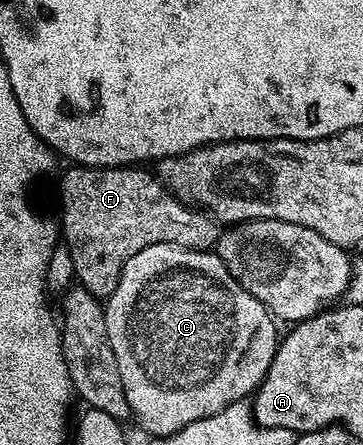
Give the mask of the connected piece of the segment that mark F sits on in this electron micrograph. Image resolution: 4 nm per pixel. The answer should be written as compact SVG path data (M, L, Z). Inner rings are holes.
M70 166L58 184L59 190L62 191L61 239L64 244L66 240L66 248L70 251L70 264L78 275L77 283L99 298L109 298L116 290L124 266L128 258L132 258L132 254L140 254L140 250L153 244L177 244L182 250L213 249L220 235L219 225L197 207L177 198L165 200L162 196L154 196L154 192L163 191L164 185L161 179L153 175L150 177L148 173L142 171L146 170L138 166L125 168Z

